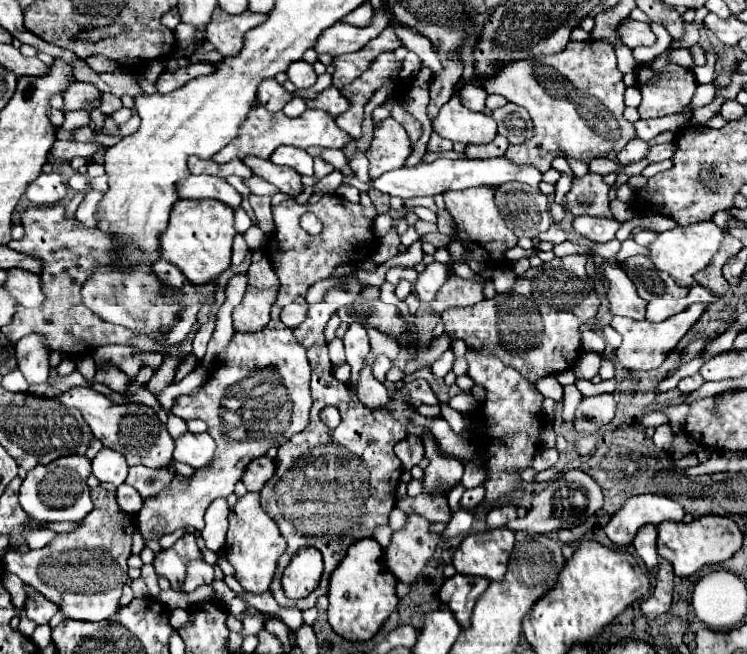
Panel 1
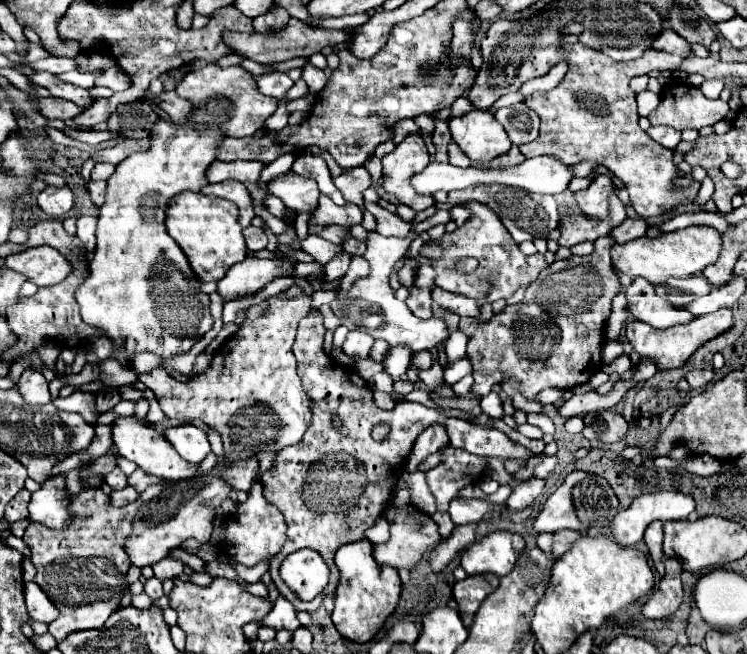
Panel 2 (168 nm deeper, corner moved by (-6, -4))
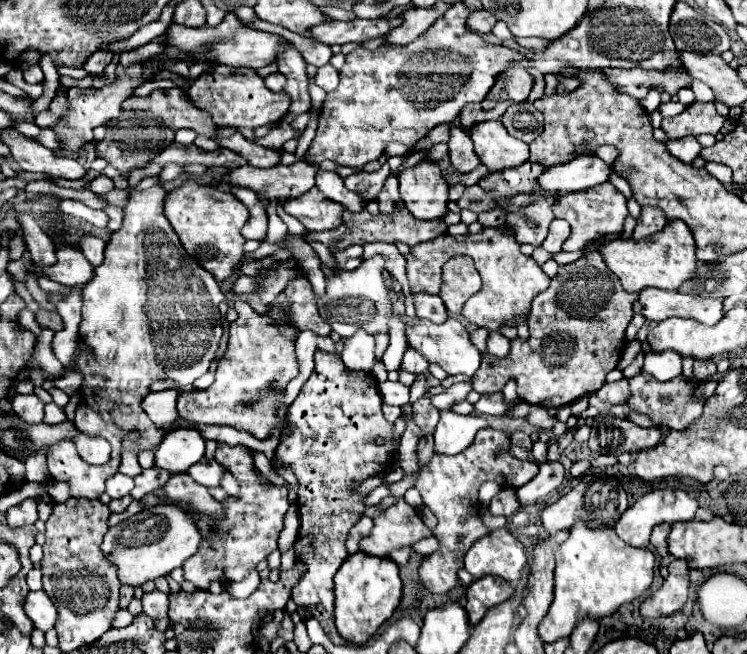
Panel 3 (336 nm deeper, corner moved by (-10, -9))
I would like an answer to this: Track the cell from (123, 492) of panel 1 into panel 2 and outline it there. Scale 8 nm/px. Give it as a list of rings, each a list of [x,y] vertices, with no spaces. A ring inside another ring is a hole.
[[[125,487],[121,491],[113,491],[111,493],[111,503],[115,507],[123,507],[123,505],[129,505],[129,503],[137,501],[137,497],[139,497],[139,493],[133,487]]]

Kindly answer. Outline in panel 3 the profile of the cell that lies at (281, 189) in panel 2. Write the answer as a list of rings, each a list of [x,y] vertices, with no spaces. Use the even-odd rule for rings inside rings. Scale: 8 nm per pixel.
[[[311,188],[301,198],[289,198],[285,202],[285,212],[295,216],[307,228],[307,232],[313,232],[341,226],[345,208],[327,200],[317,188]]]

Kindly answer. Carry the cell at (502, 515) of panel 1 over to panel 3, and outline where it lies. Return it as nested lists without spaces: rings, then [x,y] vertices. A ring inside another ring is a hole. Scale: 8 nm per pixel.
[[[551,460],[545,464],[539,464],[537,476],[527,482],[525,486],[517,488],[517,496],[521,500],[521,506],[529,506],[537,502],[539,498],[545,498],[549,492],[557,490],[565,478],[565,468],[561,462]]]

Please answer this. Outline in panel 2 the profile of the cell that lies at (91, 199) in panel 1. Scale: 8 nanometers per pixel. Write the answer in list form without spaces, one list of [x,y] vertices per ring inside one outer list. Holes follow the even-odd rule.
[[[83,213],[77,219],[77,237],[85,243],[89,253],[93,253],[93,249],[95,249],[95,225],[97,225],[97,217],[93,217],[89,213]]]

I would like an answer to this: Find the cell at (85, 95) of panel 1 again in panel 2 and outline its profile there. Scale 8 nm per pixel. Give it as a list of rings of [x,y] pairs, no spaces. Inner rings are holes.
[[[45,97],[37,101],[35,109],[41,111],[47,119],[61,119],[61,121],[69,121],[81,113],[79,105],[73,105],[71,101],[63,101],[57,97]]]

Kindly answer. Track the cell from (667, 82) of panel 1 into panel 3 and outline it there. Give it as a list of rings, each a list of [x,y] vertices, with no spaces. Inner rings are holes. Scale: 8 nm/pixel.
[[[695,102],[691,104],[685,112],[673,116],[673,118],[663,118],[661,128],[667,134],[667,138],[677,140],[685,136],[699,136],[699,134],[717,134],[723,126],[725,118],[717,114],[713,102]]]

